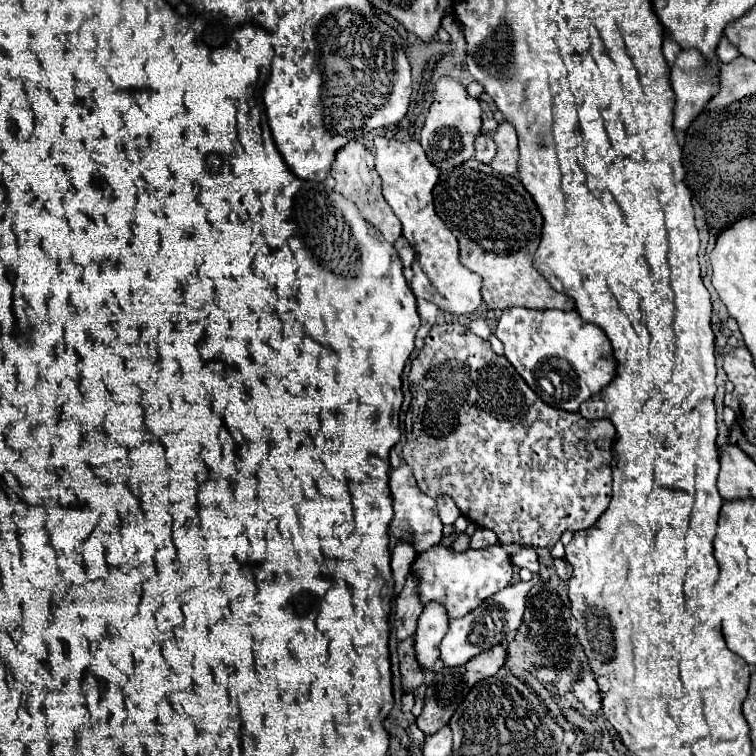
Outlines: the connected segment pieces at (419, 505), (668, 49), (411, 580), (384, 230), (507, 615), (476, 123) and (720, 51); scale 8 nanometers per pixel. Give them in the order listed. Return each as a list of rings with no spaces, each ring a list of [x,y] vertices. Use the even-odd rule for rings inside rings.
[[[402,461],[402,465],[390,473],[390,491],[392,491],[392,499],[394,499],[394,519],[390,523],[390,533],[400,541],[410,543],[418,555],[428,551],[430,547],[438,545],[442,539],[444,525],[438,519],[436,501],[418,487],[412,467],[406,461]]]
[[[664,39],[664,45],[662,45],[662,53],[664,53],[664,59],[666,59],[668,67],[672,67],[672,65],[674,65],[674,59],[676,59],[678,51],[680,51],[680,47],[678,47],[678,45],[676,45],[672,39]]]
[[[410,569],[406,575],[406,585],[396,599],[396,615],[394,627],[398,633],[398,641],[416,633],[416,619],[422,613],[422,601],[418,597],[418,575]]]
[[[348,143],[344,145],[338,153],[336,159],[332,163],[330,169],[330,177],[336,181],[334,191],[348,197],[360,211],[360,215],[374,225],[388,243],[396,243],[402,237],[402,225],[398,221],[398,217],[392,213],[390,205],[386,203],[384,195],[382,195],[382,181],[374,169],[374,155],[370,153],[370,149],[362,143]]]
[[[532,581],[524,583],[514,583],[508,585],[504,591],[496,593],[494,597],[486,599],[480,607],[472,609],[470,613],[466,613],[460,619],[450,619],[450,629],[444,635],[442,643],[440,643],[440,659],[444,661],[446,667],[458,667],[468,663],[472,657],[492,649],[494,645],[500,645],[506,641],[506,635],[510,631],[518,631],[522,625],[522,615],[524,615],[524,607],[526,607],[526,593],[534,587]]]
[[[442,77],[434,87],[432,97],[434,101],[426,115],[426,123],[420,133],[420,143],[428,159],[440,171],[448,171],[474,157],[474,139],[482,133],[482,107],[480,101],[472,97],[466,87],[454,77]]]
[[[722,37],[718,43],[718,49],[716,49],[716,55],[720,57],[720,61],[726,63],[726,61],[736,59],[740,55],[740,51],[734,45],[730,45],[730,41],[726,41],[726,37]]]

